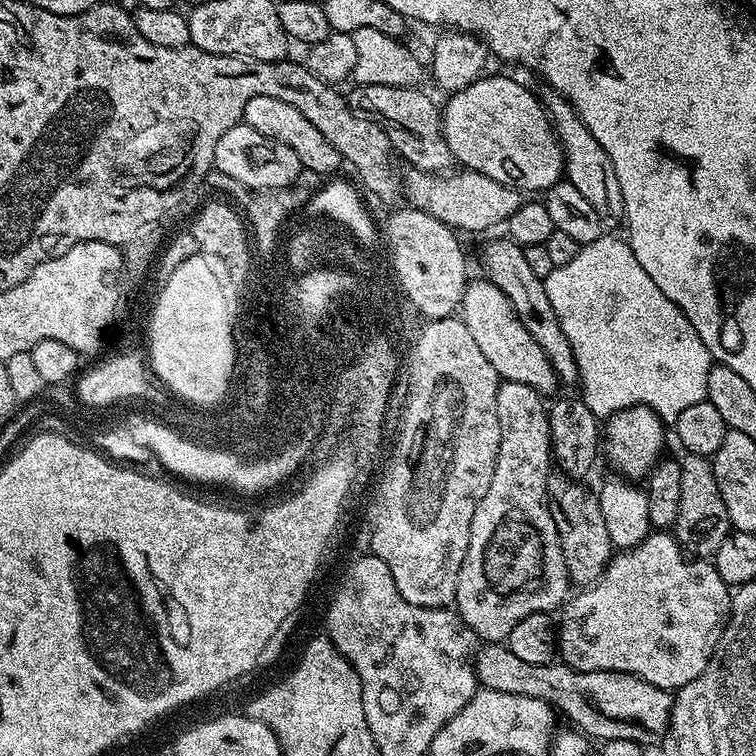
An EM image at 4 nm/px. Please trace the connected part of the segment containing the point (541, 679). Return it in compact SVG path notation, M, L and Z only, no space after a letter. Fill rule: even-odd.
M488 642L475 653L477 681L502 694L526 694L545 700L564 716L571 727L596 742L626 738L648 746L651 740L663 741L671 720L673 693L647 684L642 678L625 672L580 672L563 662L539 664L522 662L504 642Z

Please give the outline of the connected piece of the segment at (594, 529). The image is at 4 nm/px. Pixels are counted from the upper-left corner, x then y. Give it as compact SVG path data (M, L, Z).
M559 470L553 471L548 478L548 509L554 518L554 526L558 526L558 538L562 542L562 556L566 558L569 581L573 585L580 584L576 586L596 583L604 575L614 555L597 493L584 486Z

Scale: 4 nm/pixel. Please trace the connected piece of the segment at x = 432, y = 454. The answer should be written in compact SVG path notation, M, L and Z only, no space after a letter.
M455 315L431 320L412 356L412 387L403 419L404 433L377 496L378 512L372 532L375 551L392 566L398 594L414 606L455 605L458 574L470 542L470 522L474 510L478 510L478 502L490 490L490 478L494 478L494 466L498 462L500 423L496 399L501 383L500 375L475 344L463 320Z

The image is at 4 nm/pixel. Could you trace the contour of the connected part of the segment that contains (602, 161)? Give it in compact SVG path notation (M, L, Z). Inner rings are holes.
M552 94L549 97L549 100L546 100L546 111L551 119L552 127L556 130L560 146L564 150L564 176L567 183L572 184L574 190L579 190L586 198L586 202L590 202L590 206L594 206L598 218L605 225L616 223L619 225L624 218L622 186L618 186L618 178L614 175L614 166L610 166L610 154L606 154L606 150L602 150L602 146L598 146L598 138L594 138L594 134L590 134L590 130L586 130L582 118L572 109L572 103L569 100L565 100L559 94Z

